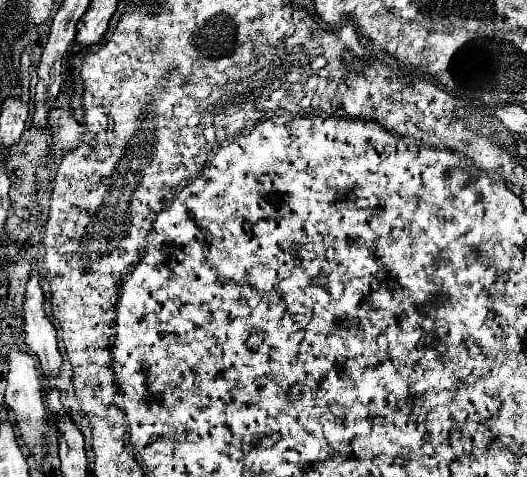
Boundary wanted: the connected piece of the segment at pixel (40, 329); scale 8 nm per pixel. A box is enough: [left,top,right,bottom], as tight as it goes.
[24,270,62,376]

